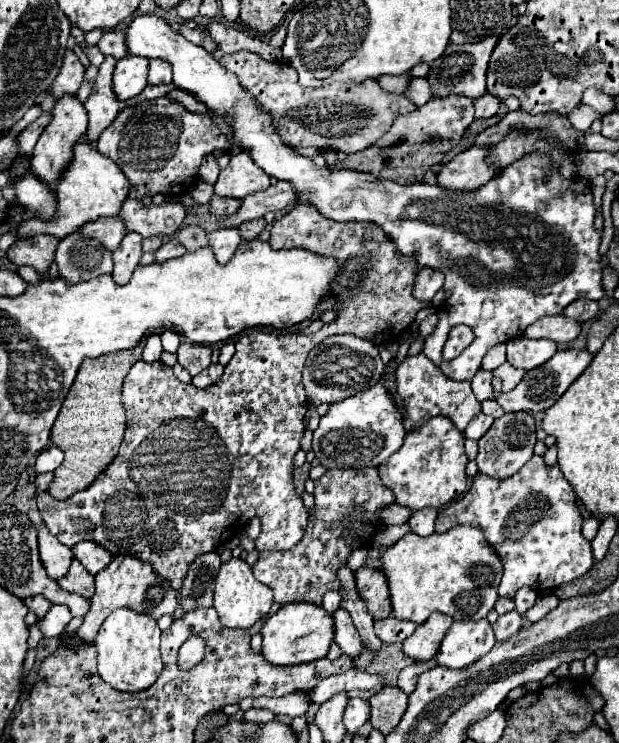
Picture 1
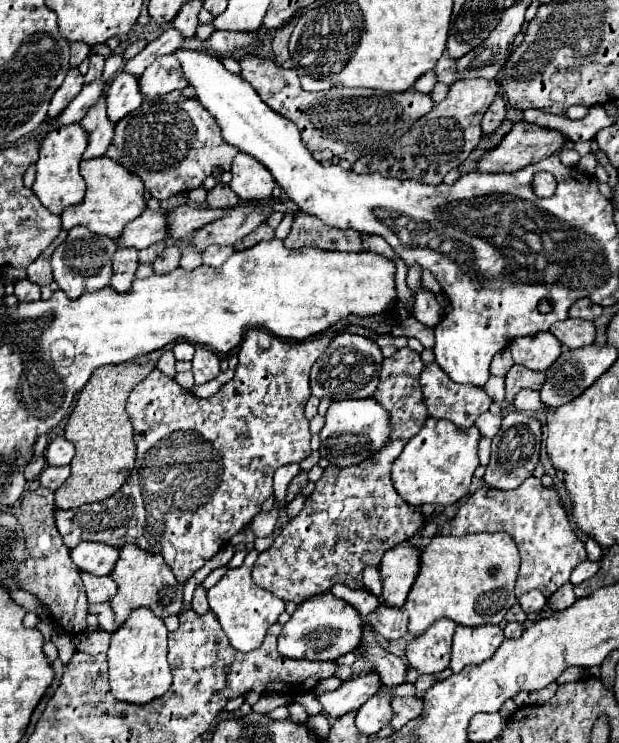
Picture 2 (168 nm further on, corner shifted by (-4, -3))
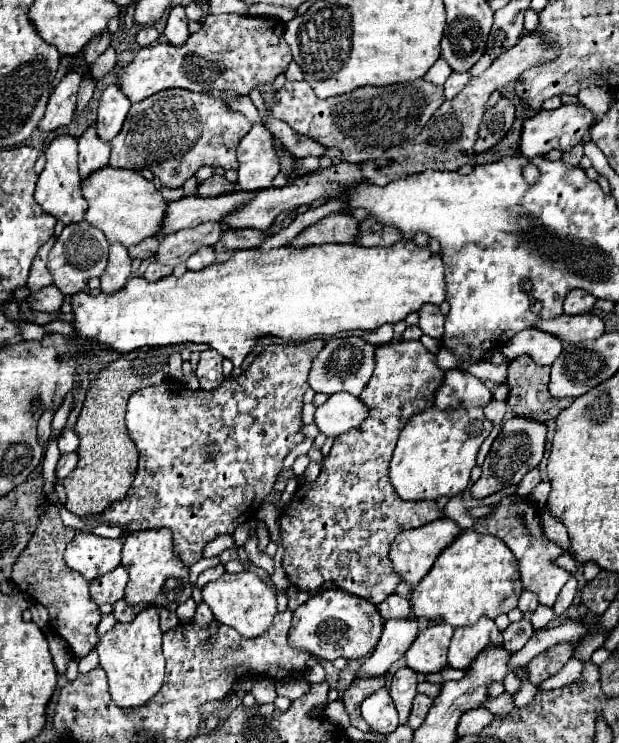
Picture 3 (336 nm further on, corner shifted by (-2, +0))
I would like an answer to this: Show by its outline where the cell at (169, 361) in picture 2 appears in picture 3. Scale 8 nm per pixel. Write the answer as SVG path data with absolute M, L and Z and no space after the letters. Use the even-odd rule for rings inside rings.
M178 352L170 354L170 360L168 360L168 374L174 378L174 380L180 380L182 382L182 358Z

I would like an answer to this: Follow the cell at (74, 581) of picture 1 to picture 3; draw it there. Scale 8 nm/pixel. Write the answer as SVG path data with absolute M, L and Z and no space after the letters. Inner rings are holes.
M122 566L90 582L90 598L96 604L114 604L124 596L124 586L128 582L128 572Z

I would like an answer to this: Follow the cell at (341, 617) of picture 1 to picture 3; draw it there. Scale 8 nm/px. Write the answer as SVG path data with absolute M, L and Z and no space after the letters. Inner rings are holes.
M408 666L400 668L400 672L394 672L390 680L390 696L400 714L400 724L404 724L404 720L408 718L412 700L416 696L416 684L418 684L418 676Z

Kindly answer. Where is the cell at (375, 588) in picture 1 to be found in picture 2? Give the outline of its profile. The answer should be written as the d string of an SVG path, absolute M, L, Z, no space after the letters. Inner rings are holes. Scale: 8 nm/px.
M410 541L392 547L392 551L386 551L382 565L380 565L380 577L384 583L384 605L390 607L402 607L406 601L406 595L410 593L410 587L414 579L418 577L418 559L422 549L414 547Z

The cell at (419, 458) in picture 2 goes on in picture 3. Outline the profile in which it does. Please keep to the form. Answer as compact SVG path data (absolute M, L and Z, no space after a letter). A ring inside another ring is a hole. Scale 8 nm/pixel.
M428 408L410 420L404 430L400 432L398 444L394 448L392 460L390 460L390 482L396 488L398 496L404 500L436 500L440 496L452 498L462 494L468 484L470 484L470 472L476 466L476 454L480 444L486 440L490 434L492 424L488 424L482 408L470 408L470 410L438 410L438 408Z

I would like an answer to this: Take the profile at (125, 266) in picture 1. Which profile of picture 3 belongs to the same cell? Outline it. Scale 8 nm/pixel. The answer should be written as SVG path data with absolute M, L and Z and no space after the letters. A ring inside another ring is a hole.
M114 244L110 246L110 256L108 256L108 266L104 276L100 276L100 290L104 294L114 294L120 288L124 288L124 284L128 282L132 270L132 258L128 256L126 246L122 244Z

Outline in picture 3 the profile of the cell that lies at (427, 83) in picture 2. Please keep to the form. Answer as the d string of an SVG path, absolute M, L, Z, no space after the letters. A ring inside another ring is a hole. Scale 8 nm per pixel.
M438 60L428 72L426 72L426 76L424 76L424 80L428 80L430 84L434 84L434 86L442 86L444 84L444 80L448 78L452 74L452 68L448 66L448 62L446 60Z

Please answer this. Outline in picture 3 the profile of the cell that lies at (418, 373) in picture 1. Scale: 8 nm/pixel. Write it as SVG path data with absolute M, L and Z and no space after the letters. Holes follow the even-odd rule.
M446 370L442 384L436 390L434 406L440 410L454 410L454 408L484 408L492 400L492 392L486 388L484 382L474 378L468 372Z

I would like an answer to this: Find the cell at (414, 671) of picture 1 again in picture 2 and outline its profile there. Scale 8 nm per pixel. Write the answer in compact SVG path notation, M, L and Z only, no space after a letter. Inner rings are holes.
M444 671L444 673L440 673L440 675L420 675L418 677L418 681L416 681L416 689L418 689L418 695L422 697L428 689L430 689L430 685L434 685L434 683L438 683L440 679L446 679L450 675L450 671Z

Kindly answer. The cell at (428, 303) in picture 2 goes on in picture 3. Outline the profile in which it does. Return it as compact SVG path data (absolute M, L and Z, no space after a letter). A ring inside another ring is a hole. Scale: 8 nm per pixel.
M424 304L420 308L420 330L432 338L440 338L444 332L444 316L436 304Z

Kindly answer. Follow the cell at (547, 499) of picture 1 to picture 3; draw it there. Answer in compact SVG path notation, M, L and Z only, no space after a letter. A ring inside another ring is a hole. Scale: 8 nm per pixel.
M518 492L506 494L490 514L478 518L474 530L480 532L480 534L498 536L514 552L514 556L518 560L518 566L520 566L520 576L522 576L524 590L534 592L540 598L540 604L552 606L556 602L558 592L562 590L562 586L572 576L568 570L564 570L562 566L556 564L556 558L566 554L566 550L562 546L558 546L556 542L546 538L540 516L538 516L538 510L534 508L534 504L528 498L520 496Z

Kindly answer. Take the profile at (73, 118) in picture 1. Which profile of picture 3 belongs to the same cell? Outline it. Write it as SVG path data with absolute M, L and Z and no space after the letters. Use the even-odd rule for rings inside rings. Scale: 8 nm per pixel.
M70 134L56 136L44 150L46 156L46 166L38 178L34 198L42 206L46 214L56 216L64 224L80 222L84 212L86 212L86 200L80 190L80 174L78 174L78 148L76 148L76 138Z

